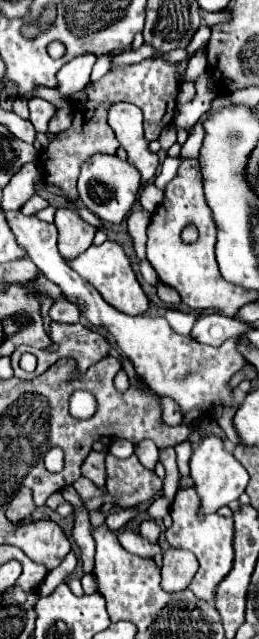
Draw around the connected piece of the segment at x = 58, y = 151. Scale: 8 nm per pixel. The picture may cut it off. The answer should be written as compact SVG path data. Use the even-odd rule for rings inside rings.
M145 60L133 66L113 68L109 70L101 80L87 86L85 102L73 102L73 124L63 134L57 134L49 146L47 152L41 154L41 160L45 158L45 180L49 184L57 184L72 199L78 199L77 180L79 166L89 156L101 152L101 154L115 154L119 148L119 142L107 124L107 108L117 102L129 102L143 110L145 116L145 138L157 140L161 130L167 128L173 122L175 114L175 100L179 94L177 78L175 78L175 66L163 60Z

